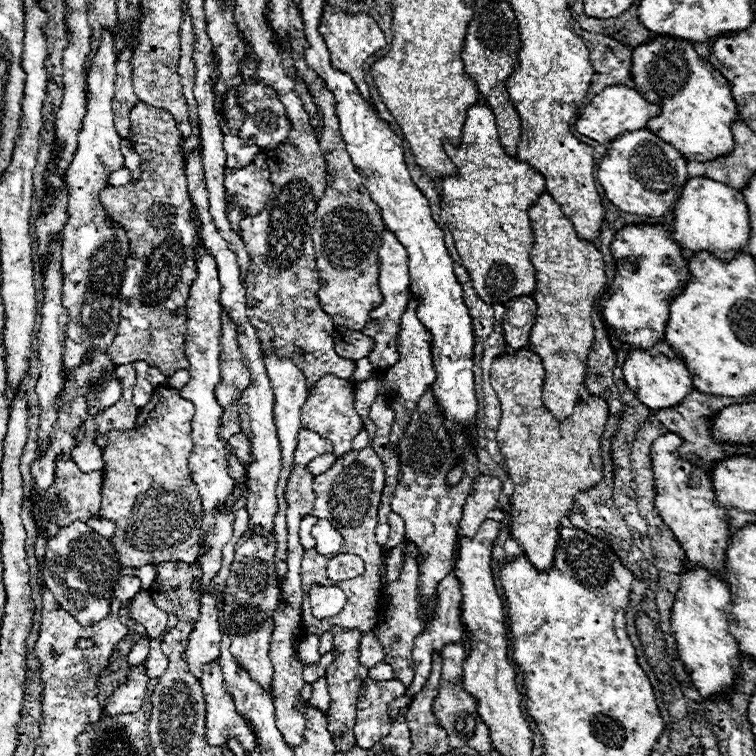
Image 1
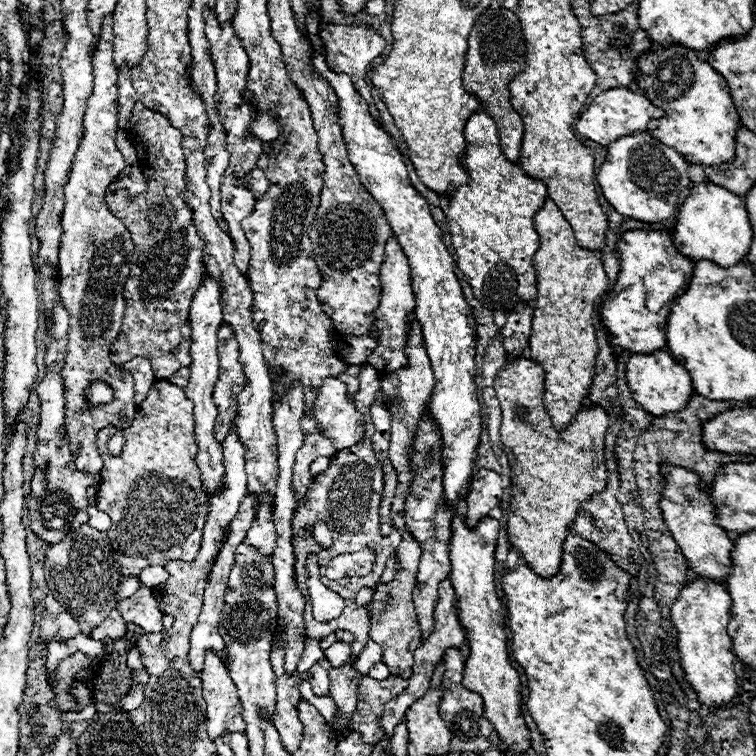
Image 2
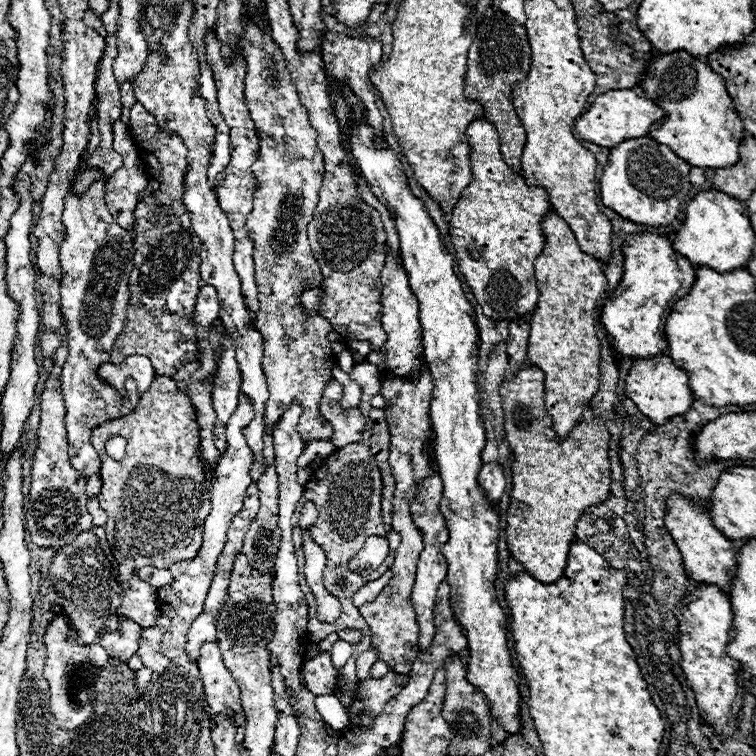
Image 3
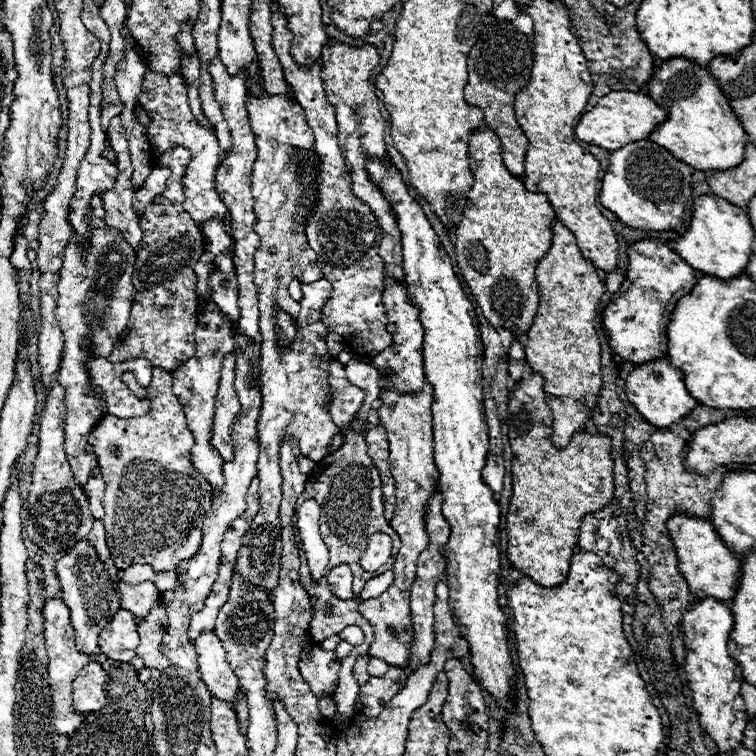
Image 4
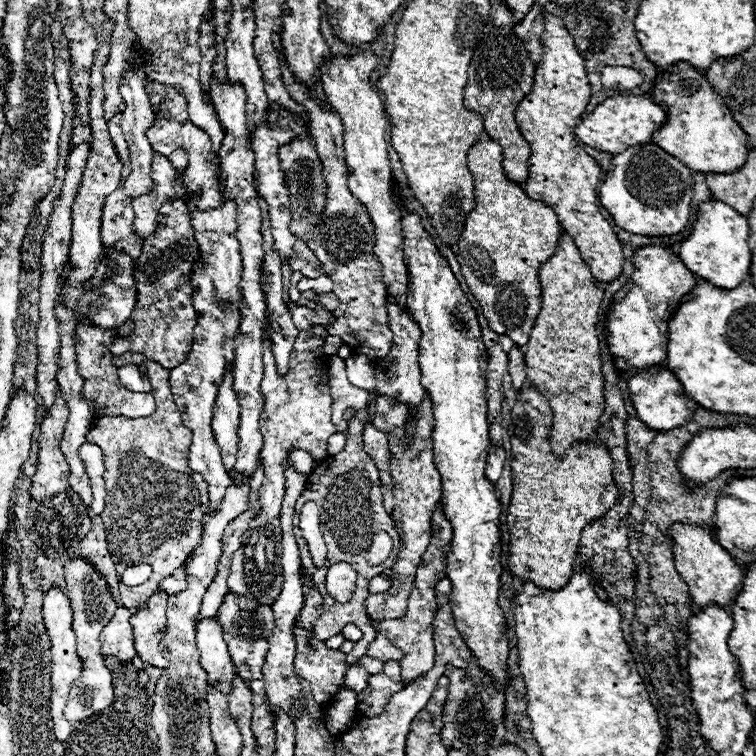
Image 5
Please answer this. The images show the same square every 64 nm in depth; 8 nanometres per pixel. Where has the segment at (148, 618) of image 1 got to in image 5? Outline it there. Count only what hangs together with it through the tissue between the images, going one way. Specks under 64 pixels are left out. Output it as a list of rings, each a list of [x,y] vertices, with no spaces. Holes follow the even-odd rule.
[[[124,354],[120,358],[112,358],[116,366],[126,364],[146,364],[150,372],[152,396],[156,400],[156,410],[146,418],[124,418],[124,416],[102,416],[94,422],[88,442],[100,446],[104,454],[104,482],[106,482],[106,508],[102,514],[106,526],[106,542],[116,564],[116,572],[122,574],[128,566],[136,564],[150,564],[154,568],[150,580],[140,586],[124,586],[120,584],[122,606],[126,608],[146,608],[150,596],[158,590],[160,578],[172,574],[172,570],[180,568],[182,562],[190,558],[194,548],[200,544],[202,538],[202,522],[208,512],[208,484],[204,478],[188,466],[188,448],[192,444],[192,432],[182,424],[182,414],[174,402],[170,392],[170,372],[156,362],[146,360],[142,354]]]

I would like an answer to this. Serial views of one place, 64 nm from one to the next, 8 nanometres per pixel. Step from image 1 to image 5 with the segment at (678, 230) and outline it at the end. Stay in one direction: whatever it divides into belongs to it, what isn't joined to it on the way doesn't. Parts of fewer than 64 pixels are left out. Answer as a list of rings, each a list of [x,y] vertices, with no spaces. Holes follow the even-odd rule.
[[[706,200],[698,206],[694,230],[686,240],[680,242],[678,258],[700,278],[720,288],[734,288],[738,282],[750,278],[750,226],[748,220],[738,214],[732,206]]]

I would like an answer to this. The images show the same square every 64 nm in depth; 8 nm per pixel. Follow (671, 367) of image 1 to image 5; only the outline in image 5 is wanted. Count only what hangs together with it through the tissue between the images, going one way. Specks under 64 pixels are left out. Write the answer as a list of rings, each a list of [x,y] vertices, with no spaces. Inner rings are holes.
[[[656,364],[646,370],[640,370],[636,376],[628,380],[628,394],[636,408],[638,418],[644,418],[648,426],[654,430],[672,430],[672,426],[680,426],[680,422],[688,422],[696,412],[696,402],[686,396],[684,388],[680,386],[676,374],[666,364]]]

